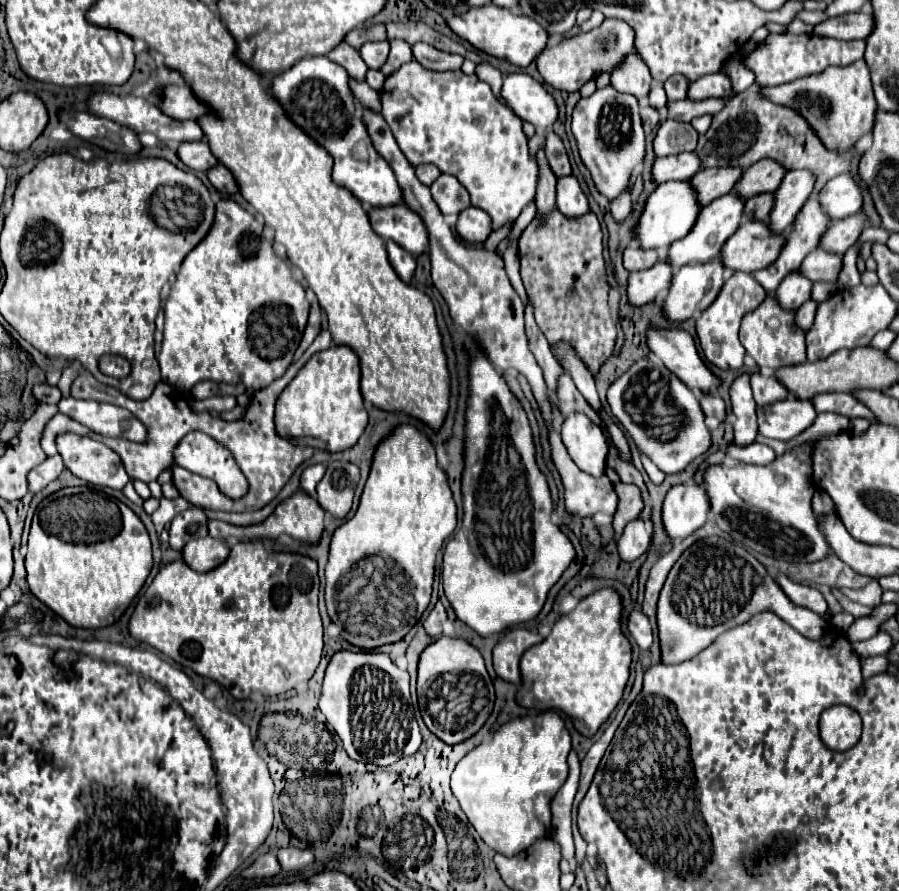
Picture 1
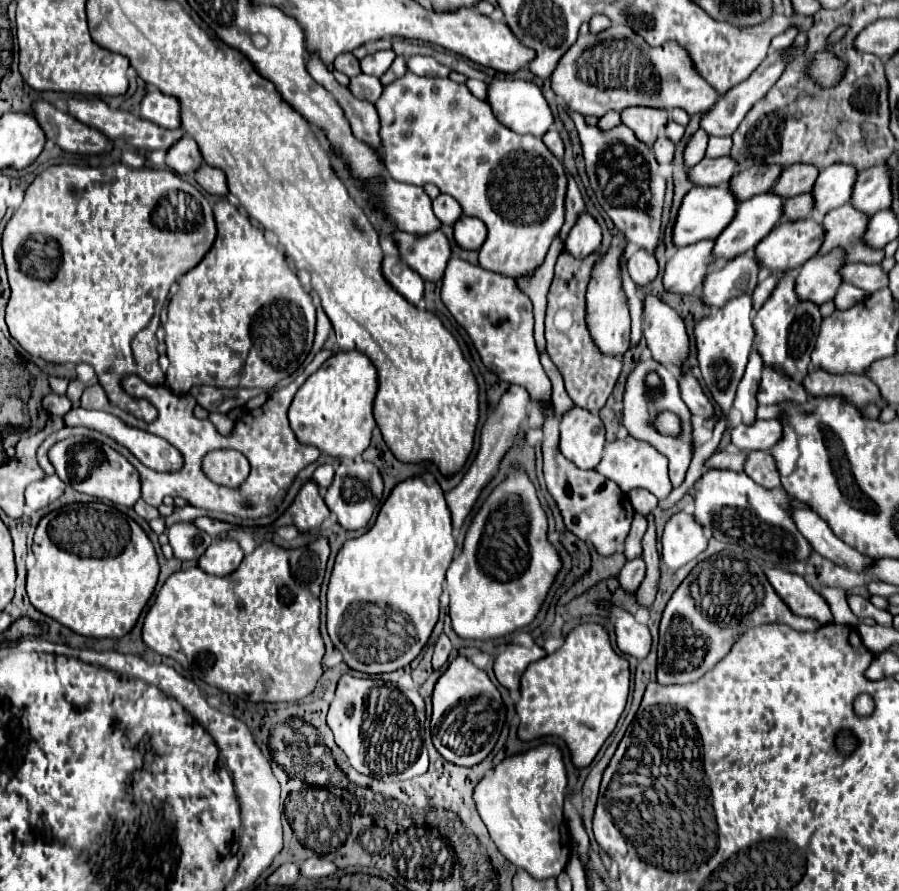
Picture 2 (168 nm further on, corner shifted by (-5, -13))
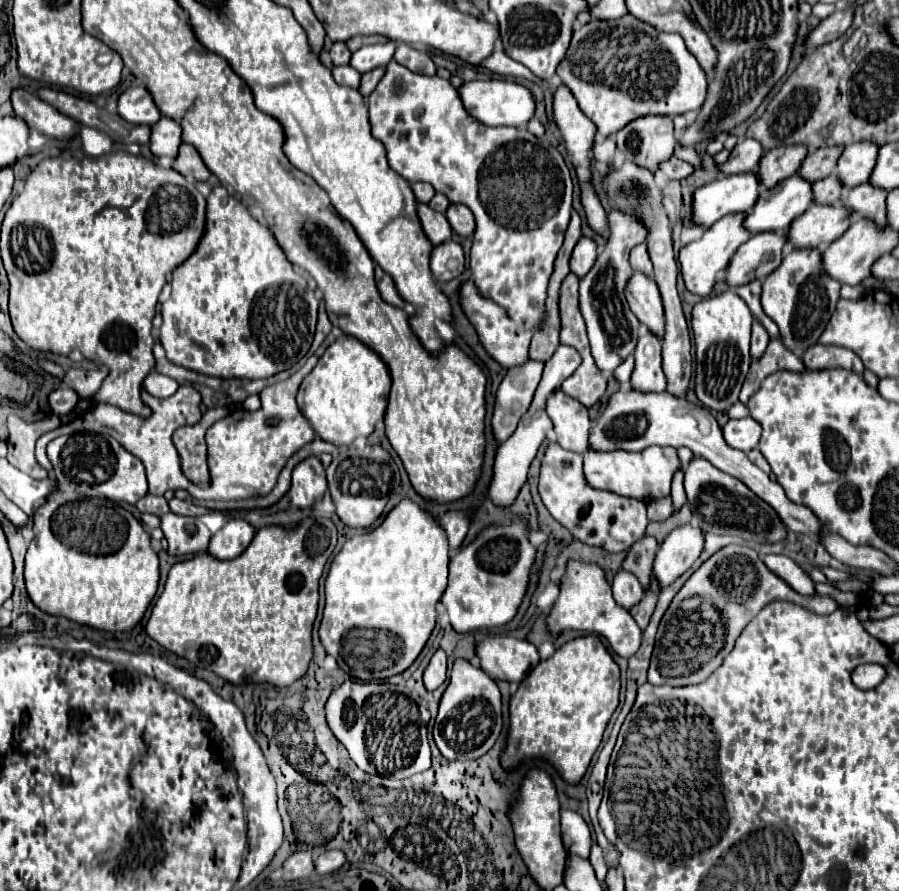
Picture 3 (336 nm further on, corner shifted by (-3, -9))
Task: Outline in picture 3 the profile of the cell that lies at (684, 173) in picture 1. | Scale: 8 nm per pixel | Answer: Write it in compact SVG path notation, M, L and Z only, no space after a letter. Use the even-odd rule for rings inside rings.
M743 139L739 141L729 159L721 165L717 165L719 173L721 175L735 175L735 173L751 173L757 169L757 163L759 163L759 157L763 155L763 149L757 141L751 141L751 139Z

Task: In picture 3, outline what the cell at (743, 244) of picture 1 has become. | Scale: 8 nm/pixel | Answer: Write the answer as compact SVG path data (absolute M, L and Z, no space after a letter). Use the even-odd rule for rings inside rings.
M815 205L799 215L787 229L787 243L795 249L823 249L849 227L849 211L837 205Z

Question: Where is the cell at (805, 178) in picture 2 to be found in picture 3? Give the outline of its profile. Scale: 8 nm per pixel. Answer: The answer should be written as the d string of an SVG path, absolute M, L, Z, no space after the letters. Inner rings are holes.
M823 147L823 149L817 149L815 153L809 153L803 159L801 169L797 171L797 175L801 179L805 179L805 181L811 181L811 183L819 181L823 177L829 177L833 173L833 169L835 169L835 163L837 163L841 151L843 149L839 149L839 147L835 147L835 149Z

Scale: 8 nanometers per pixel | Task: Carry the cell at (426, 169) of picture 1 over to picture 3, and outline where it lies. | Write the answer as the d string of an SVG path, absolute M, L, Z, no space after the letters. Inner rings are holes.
M411 183L411 189L413 189L415 197L423 203L429 203L429 199L435 195L433 185L429 185L429 183Z

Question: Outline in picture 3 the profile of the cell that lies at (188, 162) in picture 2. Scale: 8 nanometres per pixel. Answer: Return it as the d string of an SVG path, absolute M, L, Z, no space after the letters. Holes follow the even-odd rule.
M161 117L159 123L155 123L151 133L151 153L155 157L159 155L169 155L175 157L179 153L179 145L183 143L181 139L181 125L169 117Z

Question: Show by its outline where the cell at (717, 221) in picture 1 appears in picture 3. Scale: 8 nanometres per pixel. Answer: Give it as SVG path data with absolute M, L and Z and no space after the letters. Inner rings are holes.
M797 175L779 181L773 189L759 189L755 207L743 219L749 233L785 233L791 221L811 205L811 183Z

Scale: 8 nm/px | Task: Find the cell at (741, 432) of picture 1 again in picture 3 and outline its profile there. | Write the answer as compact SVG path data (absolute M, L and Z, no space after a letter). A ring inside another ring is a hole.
M755 321L753 323L753 335L751 335L751 361L759 361L769 345L767 331Z

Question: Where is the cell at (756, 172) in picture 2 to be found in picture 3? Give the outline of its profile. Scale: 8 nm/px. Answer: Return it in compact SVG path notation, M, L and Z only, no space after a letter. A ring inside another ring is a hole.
M803 145L779 147L773 151L767 151L759 161L759 169L757 169L759 183L771 189L779 181L795 175L805 155L807 155L807 149L803 149Z

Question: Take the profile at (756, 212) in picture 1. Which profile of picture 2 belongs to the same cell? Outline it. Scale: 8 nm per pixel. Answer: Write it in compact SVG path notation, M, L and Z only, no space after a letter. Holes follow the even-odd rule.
M803 193L797 197L791 197L785 201L785 217L791 221L797 221L801 217L811 219L813 215L813 193Z

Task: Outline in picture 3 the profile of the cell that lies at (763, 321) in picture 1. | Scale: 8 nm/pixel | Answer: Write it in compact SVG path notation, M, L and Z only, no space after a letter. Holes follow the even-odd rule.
M789 249L781 265L763 281L761 305L781 333L781 343L801 357L821 337L831 313L839 299L839 283L831 281L821 269L821 251L815 249Z

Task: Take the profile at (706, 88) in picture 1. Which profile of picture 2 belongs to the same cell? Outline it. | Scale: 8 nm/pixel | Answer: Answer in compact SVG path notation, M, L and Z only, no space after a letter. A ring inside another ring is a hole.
M611 25L601 33L579 35L573 47L561 57L551 81L555 95L561 97L571 111L597 119L607 111L621 113L629 105L655 109L679 107L689 115L697 115L709 111L717 101L717 91L693 69L689 53L685 53L677 41L651 47L625 25Z

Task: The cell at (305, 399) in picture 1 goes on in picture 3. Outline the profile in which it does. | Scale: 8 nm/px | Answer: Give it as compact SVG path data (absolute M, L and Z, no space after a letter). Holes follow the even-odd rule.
M341 335L327 347L313 371L303 379L297 405L315 433L333 445L351 445L357 437L369 437L377 421L383 419L391 377L387 365L361 341Z

